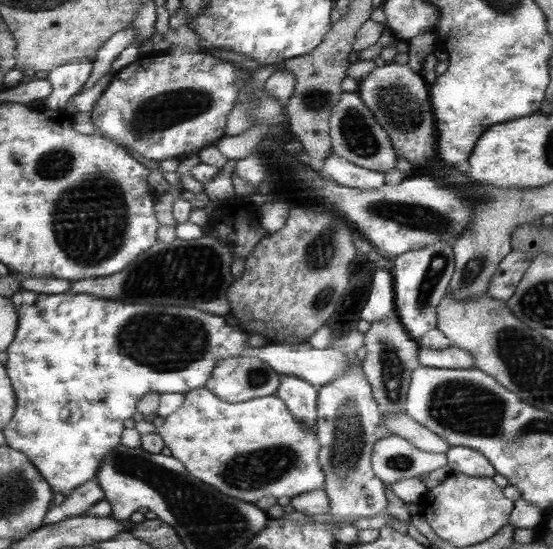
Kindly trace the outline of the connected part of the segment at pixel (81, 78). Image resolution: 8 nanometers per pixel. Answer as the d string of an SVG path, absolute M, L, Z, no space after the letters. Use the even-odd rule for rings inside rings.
M78 58L50 71L47 79L53 89L46 98L47 108L63 111L68 100L84 88L92 72L93 60L86 58Z

